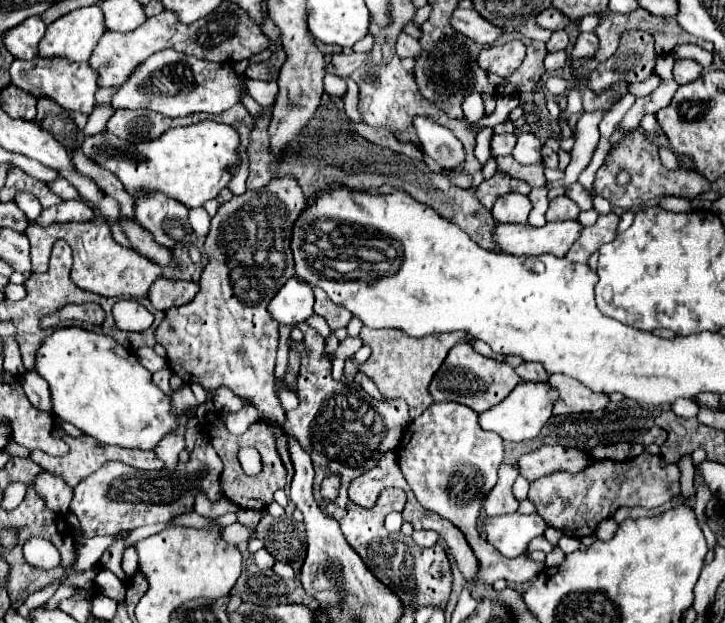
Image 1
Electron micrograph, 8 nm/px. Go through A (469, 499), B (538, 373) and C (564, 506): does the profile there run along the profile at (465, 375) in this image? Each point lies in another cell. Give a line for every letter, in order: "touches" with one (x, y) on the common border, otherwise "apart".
A: touches (459, 403)
B: touches (518, 375)
C: apart

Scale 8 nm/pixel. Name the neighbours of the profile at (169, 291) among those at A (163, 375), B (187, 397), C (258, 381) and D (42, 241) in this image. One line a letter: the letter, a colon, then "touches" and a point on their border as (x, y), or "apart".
A: apart
B: apart
C: touches (185, 303)
D: touches (151, 286)

